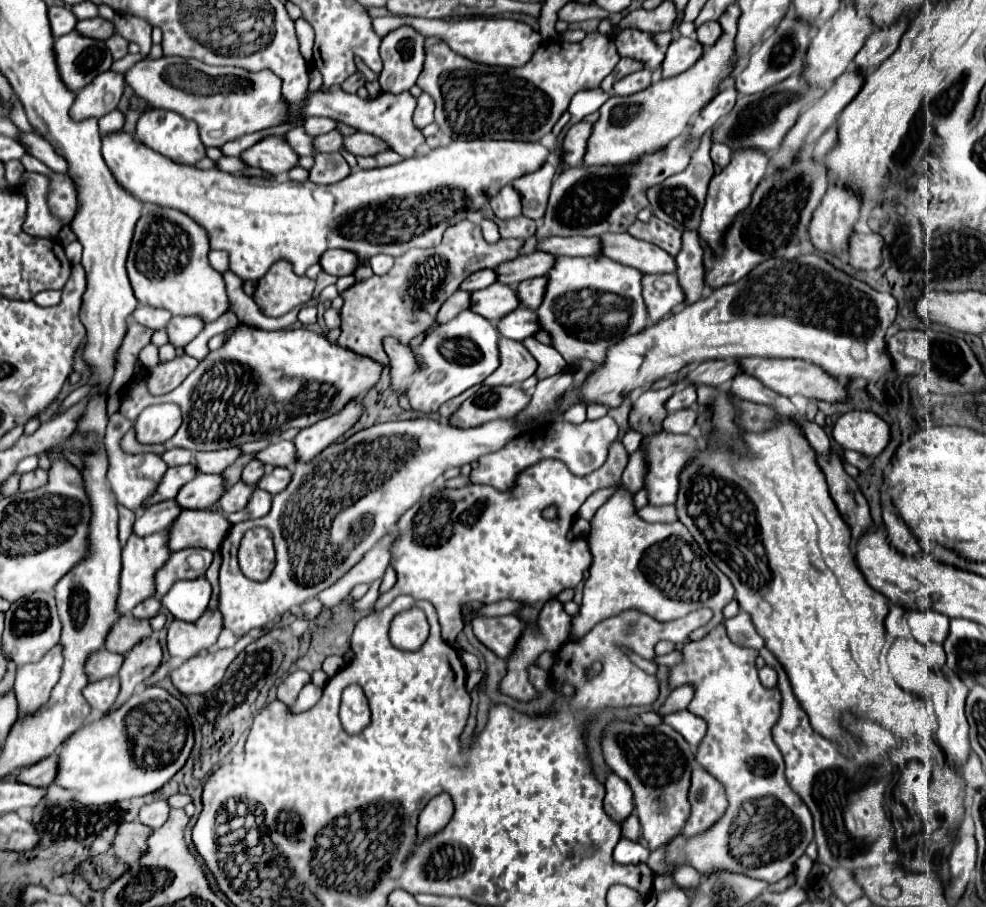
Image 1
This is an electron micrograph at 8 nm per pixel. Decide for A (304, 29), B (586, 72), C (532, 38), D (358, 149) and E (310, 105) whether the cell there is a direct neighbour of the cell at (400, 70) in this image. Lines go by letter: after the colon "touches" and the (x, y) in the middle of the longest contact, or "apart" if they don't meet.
A: apart
B: touches (424, 61)
C: touches (408, 25)
D: apart
E: touches (394, 93)

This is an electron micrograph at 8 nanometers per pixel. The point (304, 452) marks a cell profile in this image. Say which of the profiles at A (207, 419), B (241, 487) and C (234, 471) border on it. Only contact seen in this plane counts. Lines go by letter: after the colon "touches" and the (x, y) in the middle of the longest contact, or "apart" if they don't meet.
A: touches (332, 414)
B: apart
C: apart

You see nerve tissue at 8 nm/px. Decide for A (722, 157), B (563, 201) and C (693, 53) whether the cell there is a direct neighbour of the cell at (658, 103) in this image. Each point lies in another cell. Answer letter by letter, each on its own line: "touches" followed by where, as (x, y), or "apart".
A: apart
B: touches (640, 156)
C: touches (687, 69)

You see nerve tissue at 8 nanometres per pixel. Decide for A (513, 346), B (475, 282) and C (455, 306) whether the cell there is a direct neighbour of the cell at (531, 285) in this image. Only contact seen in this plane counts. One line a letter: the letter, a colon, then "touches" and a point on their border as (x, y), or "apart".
A: apart
B: apart
C: apart

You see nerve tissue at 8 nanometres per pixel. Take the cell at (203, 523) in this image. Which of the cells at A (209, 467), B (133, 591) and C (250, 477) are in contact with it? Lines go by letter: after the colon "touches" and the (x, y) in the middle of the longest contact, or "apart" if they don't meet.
A: apart
B: touches (169, 541)
C: apart

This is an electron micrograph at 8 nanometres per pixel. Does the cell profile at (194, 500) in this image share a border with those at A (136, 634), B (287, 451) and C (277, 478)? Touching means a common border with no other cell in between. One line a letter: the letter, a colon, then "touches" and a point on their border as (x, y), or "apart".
A: apart
B: apart
C: apart

